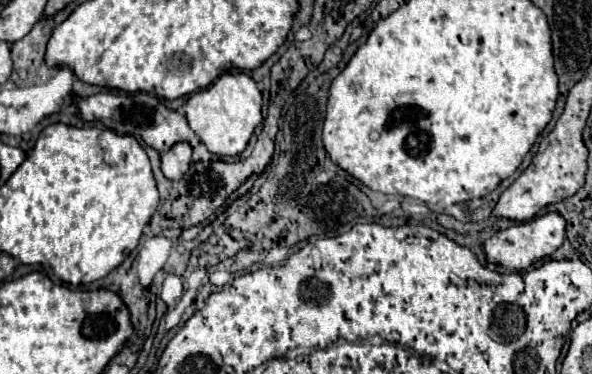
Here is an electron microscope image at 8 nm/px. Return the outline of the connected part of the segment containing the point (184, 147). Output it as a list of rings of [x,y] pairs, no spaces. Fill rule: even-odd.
[[[176,142],[170,150],[162,152],[162,172],[170,180],[180,180],[190,166],[192,146],[188,142]]]

